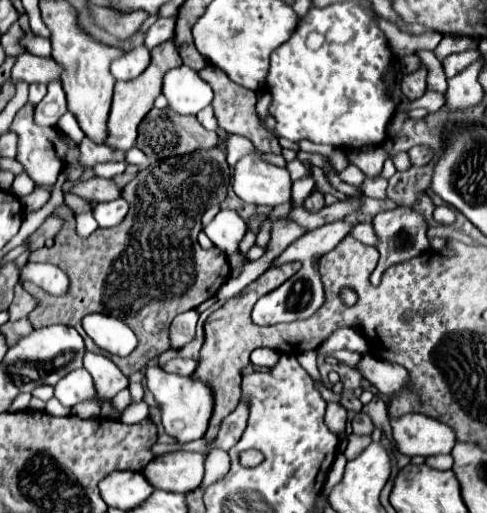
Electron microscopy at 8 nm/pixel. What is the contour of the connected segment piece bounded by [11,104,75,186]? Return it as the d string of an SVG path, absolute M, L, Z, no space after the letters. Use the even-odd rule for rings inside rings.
M23 106L15 120L13 120L13 126L11 126L13 132L17 132L19 136L19 148L17 148L17 160L25 166L25 170L29 172L29 176L41 184L41 186L53 186L59 172L63 170L65 166L65 152L67 152L67 146L75 144L73 140L69 142L63 142L59 140L59 130L57 128L39 128L33 124L33 106Z

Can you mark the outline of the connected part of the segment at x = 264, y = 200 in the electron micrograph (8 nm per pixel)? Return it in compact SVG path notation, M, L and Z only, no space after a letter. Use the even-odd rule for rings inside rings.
M253 150L235 164L233 192L249 204L277 206L291 200L291 178L285 168L265 162Z

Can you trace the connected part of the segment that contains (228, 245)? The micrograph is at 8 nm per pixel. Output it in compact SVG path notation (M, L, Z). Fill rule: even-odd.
M221 210L215 220L203 228L203 232L211 238L211 242L227 256L231 258L235 252L239 252L239 244L245 238L247 224L243 218L233 210Z

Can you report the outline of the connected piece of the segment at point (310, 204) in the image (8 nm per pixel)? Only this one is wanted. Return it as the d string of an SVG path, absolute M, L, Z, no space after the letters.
M315 190L315 192L311 192L309 196L307 196L307 200L305 200L305 208L307 210L321 210L325 206L325 202L323 202L323 194L319 192L319 190Z

